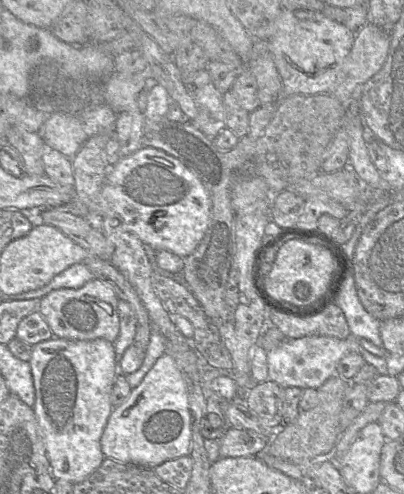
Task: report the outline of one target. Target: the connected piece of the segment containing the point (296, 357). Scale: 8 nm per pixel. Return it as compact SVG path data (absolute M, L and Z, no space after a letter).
M352 335L345 339L329 336L307 336L298 339L285 338L277 348L267 353L268 380L283 388L318 389L329 378L336 375L339 361L350 353L360 354L368 364L377 369L379 375L388 375L385 358L369 353Z

